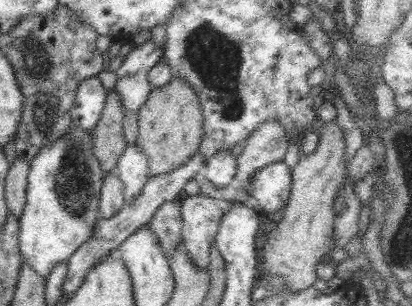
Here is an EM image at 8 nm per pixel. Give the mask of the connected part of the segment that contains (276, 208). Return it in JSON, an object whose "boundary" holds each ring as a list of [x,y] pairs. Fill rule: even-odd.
{"boundary":[[[284,161],[259,168],[250,182],[252,204],[266,216],[277,217],[290,198],[292,184],[291,168]]]}

